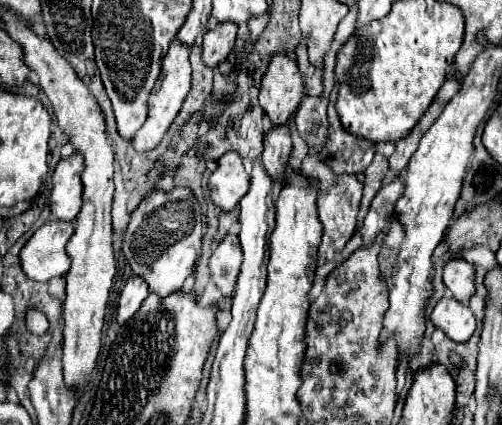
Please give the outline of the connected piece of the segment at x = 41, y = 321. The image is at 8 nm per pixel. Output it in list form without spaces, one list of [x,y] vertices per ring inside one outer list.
[[[27,309],[25,325],[27,325],[29,333],[35,333],[39,337],[43,333],[47,333],[47,329],[49,329],[49,321],[47,321],[47,317],[43,313],[39,313],[39,309]]]

